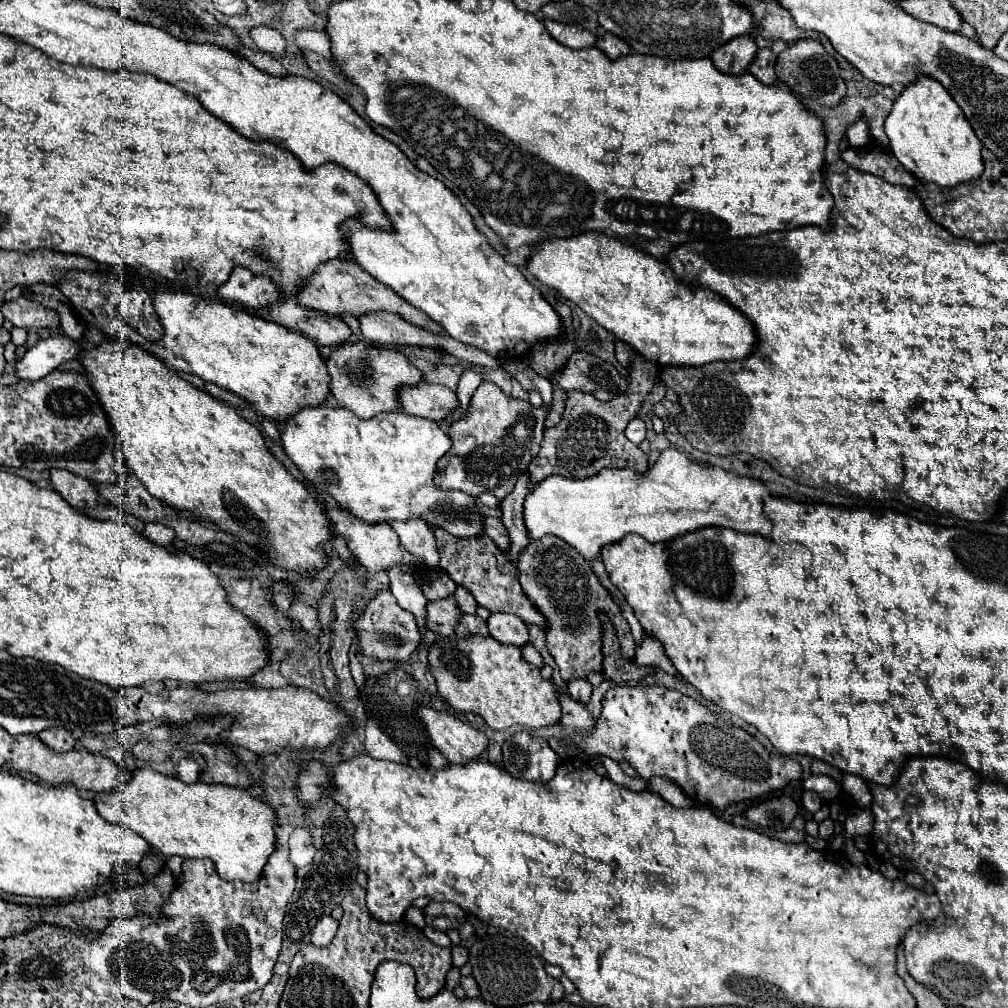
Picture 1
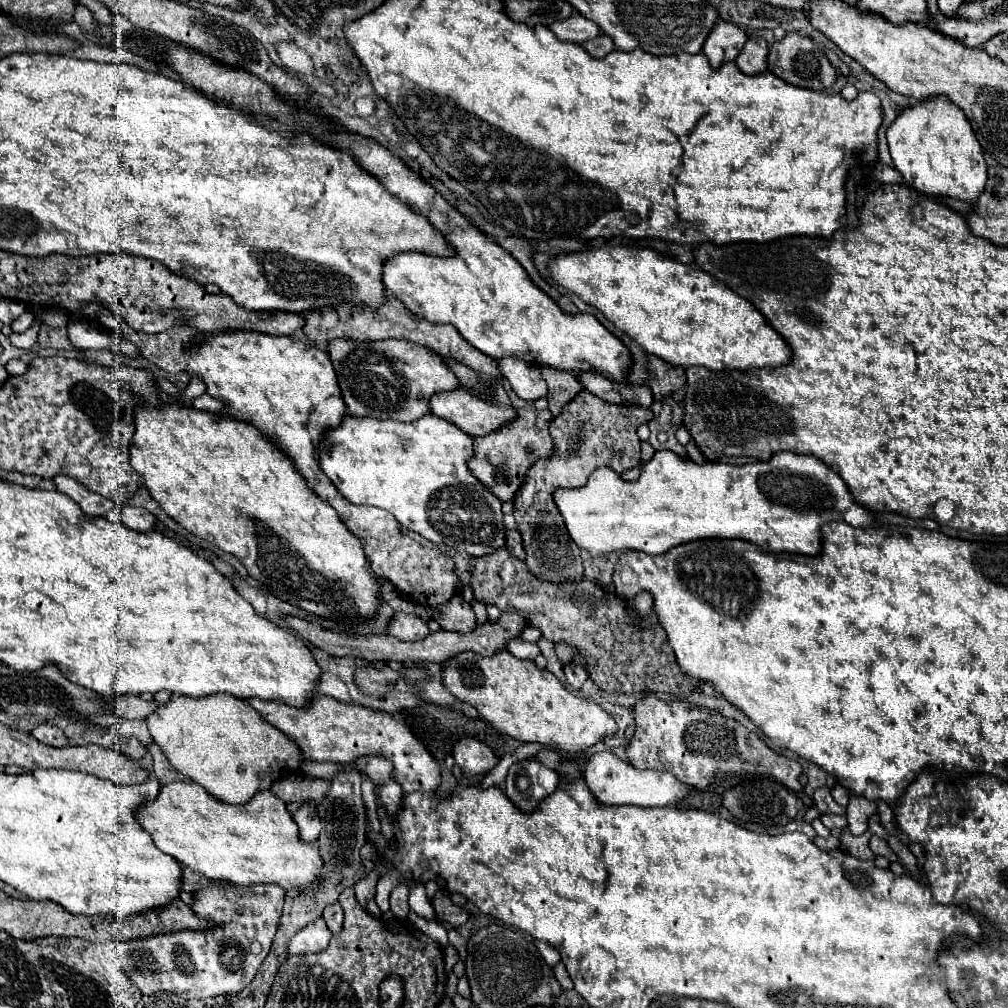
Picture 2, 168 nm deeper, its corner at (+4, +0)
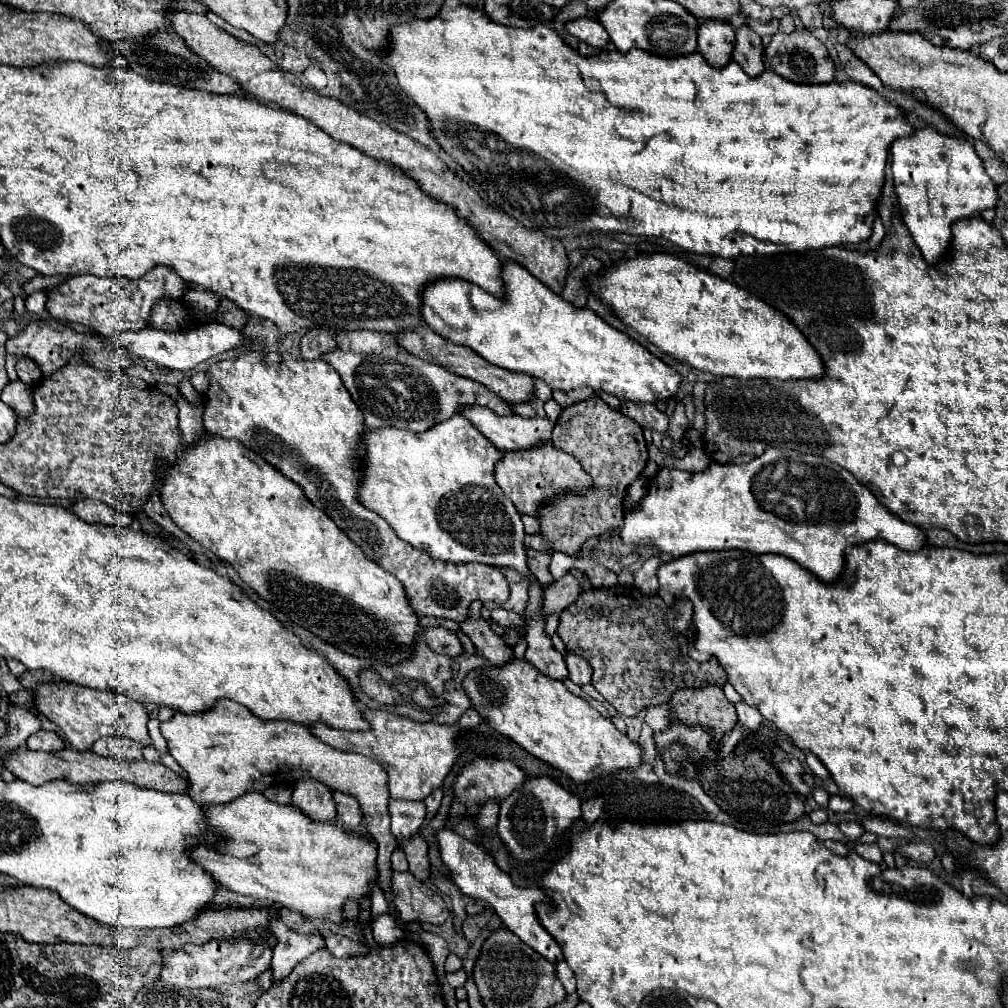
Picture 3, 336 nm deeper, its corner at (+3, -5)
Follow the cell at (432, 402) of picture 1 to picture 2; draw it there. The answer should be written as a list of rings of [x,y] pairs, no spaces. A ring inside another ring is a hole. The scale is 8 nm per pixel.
[[[465,389],[441,391],[429,397],[431,413],[453,423],[467,435],[487,435],[515,415],[513,407],[493,407]]]

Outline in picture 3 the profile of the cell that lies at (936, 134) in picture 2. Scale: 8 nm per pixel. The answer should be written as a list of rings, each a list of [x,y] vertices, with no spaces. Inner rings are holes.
[[[930,126],[916,130],[912,138],[896,140],[890,152],[892,152],[892,174],[894,174],[894,188],[898,196],[900,216],[906,228],[910,230],[914,244],[920,248],[922,258],[928,264],[938,264],[940,260],[944,260],[944,256],[950,254],[948,250],[952,246],[952,224],[962,218],[972,218],[982,210],[994,208],[998,202],[998,192],[996,192],[998,186],[986,174],[982,160],[978,158],[970,142],[940,134]]]

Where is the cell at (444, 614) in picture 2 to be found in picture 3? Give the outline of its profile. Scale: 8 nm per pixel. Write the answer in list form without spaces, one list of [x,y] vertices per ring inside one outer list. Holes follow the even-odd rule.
[[[472,602],[470,604],[472,620],[466,620],[464,624],[460,624],[460,628],[476,644],[478,654],[488,658],[490,664],[502,666],[504,662],[512,660],[512,648],[508,646],[508,642],[502,636],[492,632],[492,628],[480,616],[480,610],[482,610],[482,602]]]

